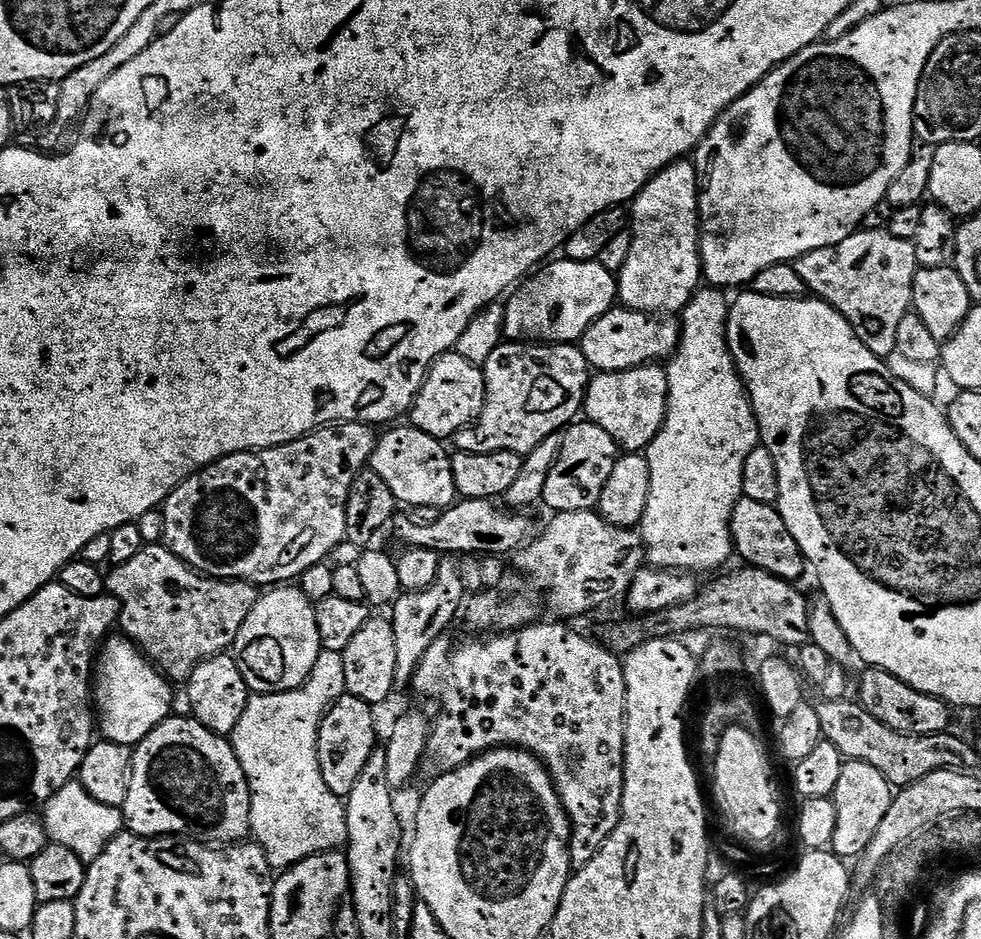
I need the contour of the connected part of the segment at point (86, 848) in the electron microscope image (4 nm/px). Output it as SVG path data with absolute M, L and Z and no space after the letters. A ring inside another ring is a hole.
M78 782L62 786L62 790L58 790L58 794L54 794L54 798L43 805L42 819L49 841L66 846L66 850L74 850L74 854L78 854L78 858L85 862L97 860L109 842L121 835L126 828L121 809L102 806L102 802L90 798L90 794L86 794Z

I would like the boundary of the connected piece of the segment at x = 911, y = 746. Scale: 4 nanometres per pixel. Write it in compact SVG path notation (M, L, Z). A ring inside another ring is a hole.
M855 699L824 700L816 704L818 722L822 722L822 734L844 755L845 761L861 760L882 774L897 789L926 778L926 774L945 767L944 756L956 756L960 744L952 734L938 736L903 736L901 732L882 726L874 714L870 714Z

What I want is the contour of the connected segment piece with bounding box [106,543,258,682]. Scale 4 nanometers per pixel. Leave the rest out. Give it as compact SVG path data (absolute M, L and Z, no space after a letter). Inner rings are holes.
M163 543L145 544L142 554L130 558L130 562L115 565L106 576L106 588L118 603L120 603L120 619L119 627L122 629L123 635L127 636L145 656L151 660L153 666L163 674L169 681L187 682L190 674L204 660L209 660L215 656L223 656L232 647L232 643L238 638L238 630L242 630L242 622L246 622L246 618L250 614L250 610L254 610L258 588L255 584L248 584L245 580L214 580L211 576L201 576L200 573L190 567L186 562L182 562L182 558L178 558Z

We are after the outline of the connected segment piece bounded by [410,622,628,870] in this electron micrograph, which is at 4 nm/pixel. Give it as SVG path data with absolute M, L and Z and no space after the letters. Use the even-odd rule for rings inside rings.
M537 622L529 624L527 628L517 628L515 630L505 631L503 634L492 634L487 638L476 638L480 640L468 640L465 644L460 644L452 652L452 644L448 641L448 638L441 638L434 642L434 646L430 646L430 650L426 650L426 658L422 658L422 662L418 666L418 670L414 674L412 683L410 685L411 691L416 691L420 696L433 696L436 699L436 704L440 707L440 713L437 714L436 720L434 716L434 723L431 725L428 734L428 751L426 753L427 763L432 763L433 773L443 774L445 772L457 772L463 764L468 764L475 757L492 751L493 748L523 748L524 751L532 753L537 756L539 760L543 760L545 768L552 776L552 782L556 785L556 793L560 796L560 801L564 803L564 809L568 812L568 820L572 823L572 841L568 843L568 849L570 850L570 858L572 859L573 869L579 870L584 868L589 862L596 857L598 850L602 850L602 846L610 838L610 834L614 834L614 830L618 826L620 821L620 807L622 806L622 794L624 793L624 719L628 717L628 703L626 702L626 678L624 677L624 670L621 667L622 660L617 653L609 650L599 639L591 640L588 636L583 636L580 632L575 632L572 628L567 628L567 623L556 622L560 624L544 624L545 622Z

